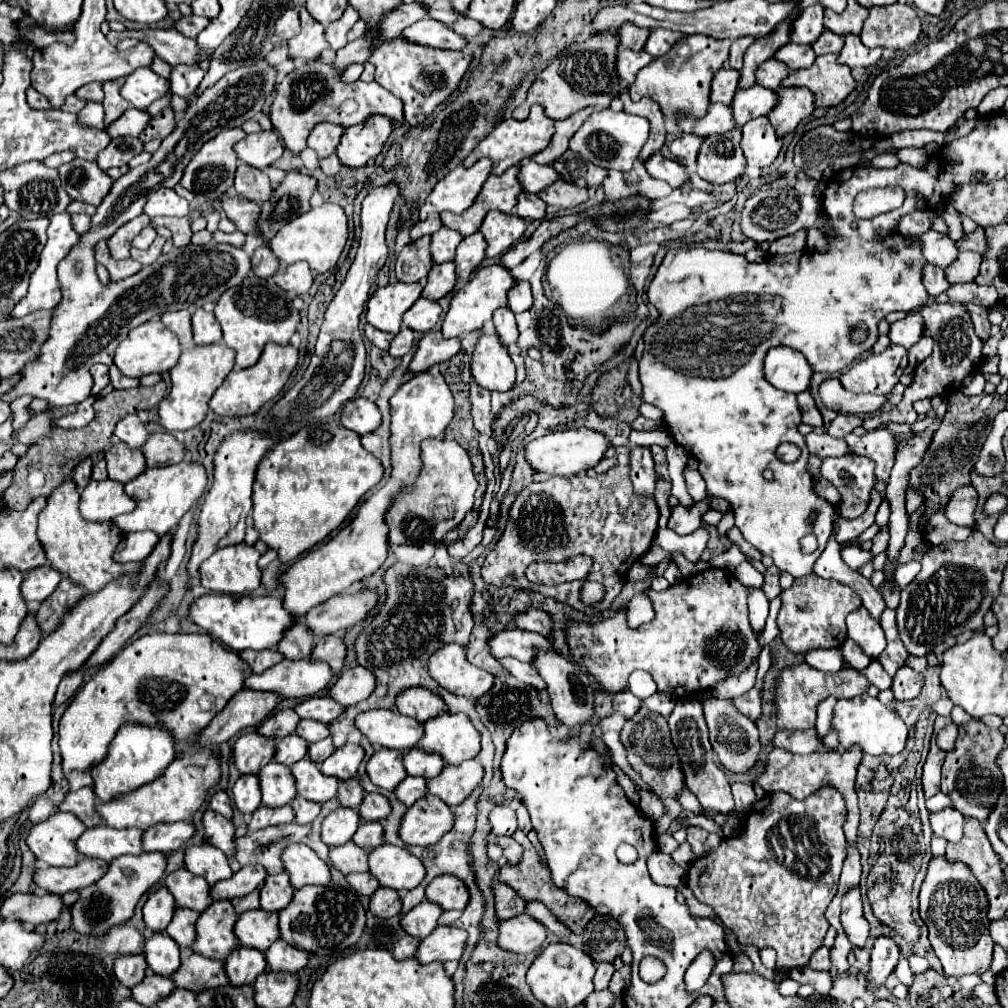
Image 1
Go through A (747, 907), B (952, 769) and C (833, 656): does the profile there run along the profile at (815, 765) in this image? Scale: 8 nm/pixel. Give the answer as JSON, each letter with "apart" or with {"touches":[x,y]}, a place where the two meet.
{"A":{"touches":[811,794]},"B":"apart","C":"apart"}

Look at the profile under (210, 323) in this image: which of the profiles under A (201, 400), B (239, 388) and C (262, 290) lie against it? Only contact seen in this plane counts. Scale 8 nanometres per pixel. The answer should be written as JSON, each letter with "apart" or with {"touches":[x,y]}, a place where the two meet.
{"A":{"touches":[209,344]},"B":"apart","C":{"touches":[219,325]}}

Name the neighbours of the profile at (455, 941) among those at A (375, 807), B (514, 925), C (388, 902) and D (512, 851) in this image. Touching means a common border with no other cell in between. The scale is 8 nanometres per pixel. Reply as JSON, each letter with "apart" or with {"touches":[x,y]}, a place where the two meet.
{"A":"apart","B":"apart","C":"apart","D":"apart"}

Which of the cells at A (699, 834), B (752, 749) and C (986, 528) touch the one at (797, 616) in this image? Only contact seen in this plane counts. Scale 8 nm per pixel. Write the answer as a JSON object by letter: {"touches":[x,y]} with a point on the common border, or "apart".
{"A":"apart","B":"apart","C":"apart"}

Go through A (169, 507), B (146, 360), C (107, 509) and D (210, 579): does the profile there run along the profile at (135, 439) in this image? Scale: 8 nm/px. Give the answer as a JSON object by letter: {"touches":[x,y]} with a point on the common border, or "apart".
{"A":"apart","B":"apart","C":"apart","D":"apart"}

